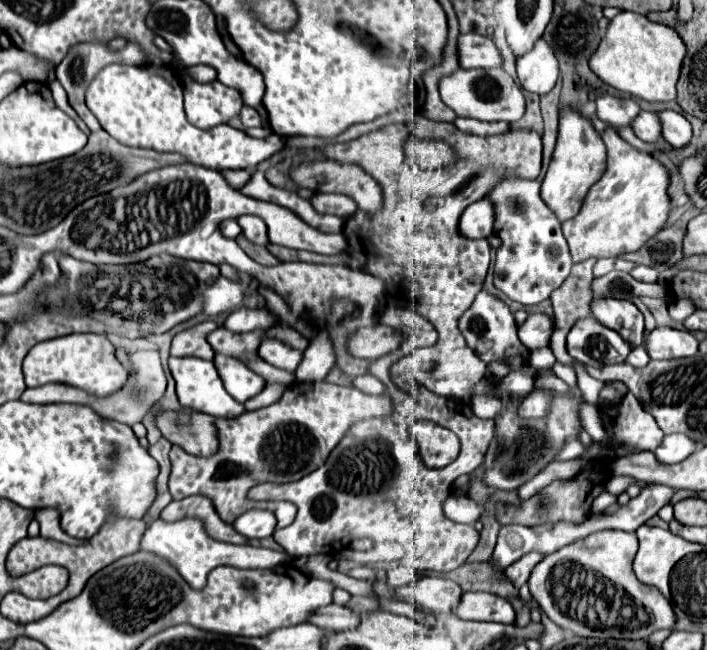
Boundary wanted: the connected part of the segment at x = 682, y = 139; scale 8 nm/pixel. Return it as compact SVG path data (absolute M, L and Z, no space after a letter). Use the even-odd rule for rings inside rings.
M661 110L661 112L657 112L657 116L661 120L665 142L669 142L675 148L681 148L681 146L689 144L691 124L687 122L687 118L683 114L673 112L673 110Z

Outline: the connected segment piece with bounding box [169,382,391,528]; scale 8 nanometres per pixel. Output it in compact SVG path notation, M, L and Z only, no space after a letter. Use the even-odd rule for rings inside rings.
M293 382L285 388L281 400L277 404L269 404L265 408L243 412L237 418L215 418L215 428L219 436L219 450L207 458L187 454L181 446L171 448L171 476L169 476L169 492L173 500L183 500L185 496L207 496L219 518L225 524L233 524L235 518L239 518L243 512L251 508L269 510L277 518L277 528L285 528L295 520L297 508L291 502L251 502L247 500L247 490L261 482L295 482L319 468L323 460L327 460L329 452L339 444L339 440L345 436L351 424L375 416L387 416L391 414L391 398L389 396L371 396L365 394L353 386L337 386L329 382Z

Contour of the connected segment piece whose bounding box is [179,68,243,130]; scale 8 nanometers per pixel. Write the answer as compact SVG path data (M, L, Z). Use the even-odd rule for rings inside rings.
M185 68L179 70L183 94L185 94L185 112L191 124L199 128L213 128L217 124L227 124L233 120L241 106L241 94L235 88L223 86L219 80L201 84L187 76Z

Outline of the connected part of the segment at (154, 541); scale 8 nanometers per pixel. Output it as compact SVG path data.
M189 518L179 522L163 522L155 520L141 540L141 550L153 552L161 558L167 558L177 572L197 590L201 590L207 582L207 574L217 566L237 566L237 568L273 568L277 566L283 556L277 552L271 552L267 548L253 548L253 546L237 546L237 544L225 544L217 542L207 536L201 520Z

